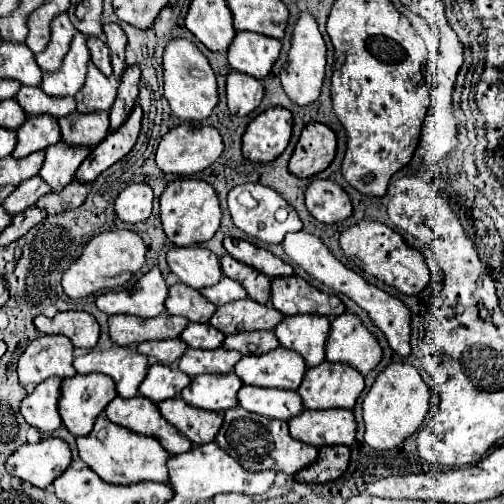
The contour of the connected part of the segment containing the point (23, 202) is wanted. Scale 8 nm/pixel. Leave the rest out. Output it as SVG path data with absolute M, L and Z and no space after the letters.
M40 176L28 178L24 180L24 184L20 184L6 200L4 200L4 208L10 214L18 214L24 212L26 208L32 208L36 204L36 200L44 194L48 194L52 188L48 188L48 184L44 184L44 180L40 180Z

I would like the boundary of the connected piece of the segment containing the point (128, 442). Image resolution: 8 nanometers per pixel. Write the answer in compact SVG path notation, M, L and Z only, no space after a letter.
M104 414L96 420L96 426L88 436L76 438L76 444L80 458L108 484L136 484L144 480L168 482L166 462L170 460L170 454L160 446L160 442L116 426Z

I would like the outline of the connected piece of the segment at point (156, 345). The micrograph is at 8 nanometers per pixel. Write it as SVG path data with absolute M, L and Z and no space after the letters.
M180 338L162 340L162 342L150 340L150 342L138 344L140 354L146 354L146 356L150 356L162 364L168 364L168 366L174 364L186 352L186 348L188 348L188 344L184 344L184 340L180 340Z

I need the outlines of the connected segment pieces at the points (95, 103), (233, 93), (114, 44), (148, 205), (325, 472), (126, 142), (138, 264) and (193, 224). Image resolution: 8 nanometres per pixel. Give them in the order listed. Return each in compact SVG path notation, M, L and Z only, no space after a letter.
M88 62L88 76L84 88L80 88L80 92L76 92L74 98L78 104L78 112L108 112L116 100L116 86L92 62Z
M232 70L226 78L226 94L228 94L228 108L236 116L248 116L264 96L264 88L260 80Z
M104 24L104 34L106 34L106 44L110 48L110 62L112 62L114 74L120 76L126 68L126 58L124 58L126 34L118 24Z
M148 184L126 186L114 202L114 212L128 224L146 222L152 212L152 188Z
M328 446L318 450L318 460L304 468L298 476L304 482L330 482L344 474L348 468L350 450L346 446Z
M136 104L128 120L118 130L112 130L80 164L76 178L80 182L92 182L96 180L98 174L102 174L106 168L124 158L136 144L136 138L140 134L140 120L142 120L142 108Z
M110 230L102 232L84 246L82 256L64 272L62 288L70 298L84 298L98 290L112 290L126 284L144 266L146 246L142 238L132 230Z
M182 178L174 180L166 186L166 190L160 196L160 220L164 226L166 236L176 244L176 246L192 246L204 240L210 240L214 232L220 228L220 202L216 190L196 178Z

